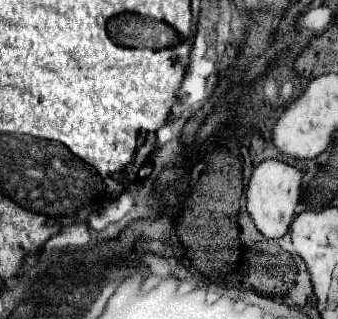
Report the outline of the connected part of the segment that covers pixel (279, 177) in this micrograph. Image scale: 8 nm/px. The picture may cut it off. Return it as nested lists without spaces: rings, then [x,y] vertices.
[[[277,159],[263,161],[253,169],[247,185],[247,213],[257,231],[263,233],[267,239],[279,239],[287,233],[295,207],[301,201],[301,177],[303,173],[299,169]]]

